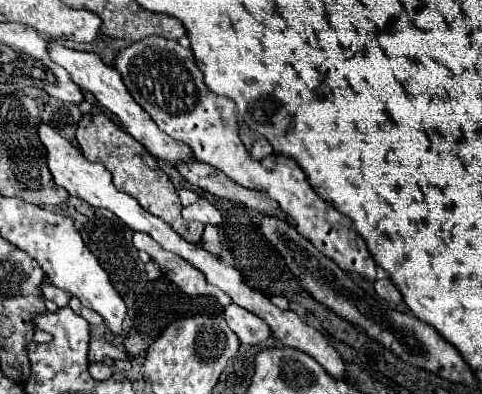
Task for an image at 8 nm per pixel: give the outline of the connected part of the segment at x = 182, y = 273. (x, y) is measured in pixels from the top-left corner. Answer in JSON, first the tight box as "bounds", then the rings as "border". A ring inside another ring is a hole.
{"bounds":[133,233,231,305],"border":[[[135,233],[133,235],[133,245],[139,251],[147,251],[155,263],[159,263],[163,275],[171,279],[183,293],[187,295],[197,295],[197,297],[213,297],[219,305],[231,303],[231,299],[217,287],[209,285],[203,273],[195,267],[191,267],[185,259],[179,255],[165,251],[157,241],[153,241],[147,233]]]}

